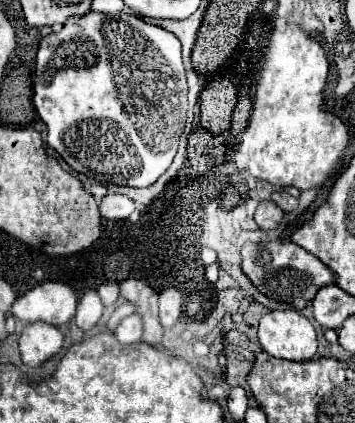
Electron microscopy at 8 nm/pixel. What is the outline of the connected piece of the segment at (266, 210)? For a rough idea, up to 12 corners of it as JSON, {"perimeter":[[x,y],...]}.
{"perimeter":[[274,201],[256,207],[254,221],[270,231],[280,225],[284,211]]}

